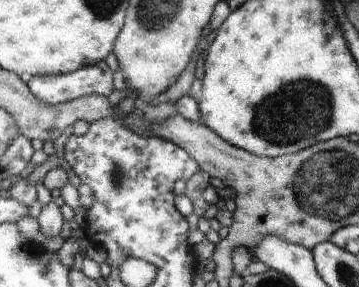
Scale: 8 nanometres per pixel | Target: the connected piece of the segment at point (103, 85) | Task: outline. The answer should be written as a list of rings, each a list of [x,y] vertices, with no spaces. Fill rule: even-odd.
[[[103,61],[98,65],[86,66],[74,73],[33,76],[29,85],[42,101],[60,105],[76,101],[86,95],[110,97],[116,91],[114,72],[108,63]]]

